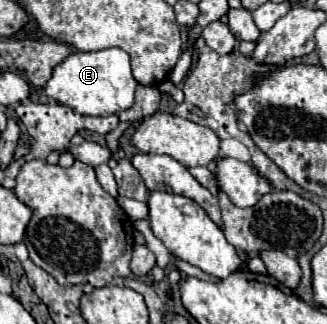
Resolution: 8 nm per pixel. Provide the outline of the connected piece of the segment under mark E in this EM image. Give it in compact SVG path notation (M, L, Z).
M106 48L98 52L72 52L54 68L44 92L48 98L70 106L80 114L110 116L132 106L136 86L138 82L130 70L130 56L122 48Z

